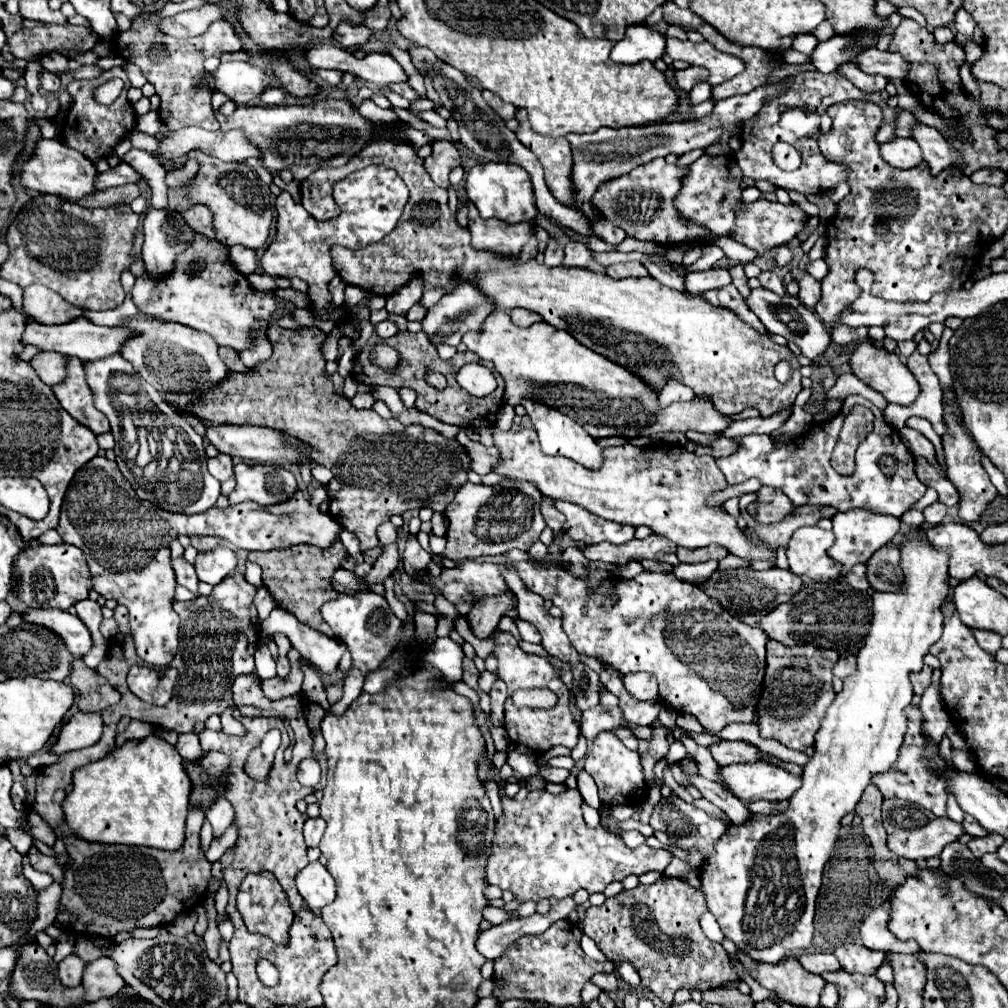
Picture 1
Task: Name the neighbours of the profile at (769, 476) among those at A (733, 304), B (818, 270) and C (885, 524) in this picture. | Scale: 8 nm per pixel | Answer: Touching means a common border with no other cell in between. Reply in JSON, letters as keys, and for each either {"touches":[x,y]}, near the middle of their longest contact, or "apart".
{"A":"apart","B":"apart","C":{"touches":[869,511]}}

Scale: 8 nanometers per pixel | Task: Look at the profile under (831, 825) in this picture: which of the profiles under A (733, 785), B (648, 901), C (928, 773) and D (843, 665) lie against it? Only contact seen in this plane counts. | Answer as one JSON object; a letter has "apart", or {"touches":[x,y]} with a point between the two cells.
{"A":{"touches":[797,789]},"B":{"touches":[705,898]},"C":{"touches":[900,746]},"D":{"touches":[855,669]}}

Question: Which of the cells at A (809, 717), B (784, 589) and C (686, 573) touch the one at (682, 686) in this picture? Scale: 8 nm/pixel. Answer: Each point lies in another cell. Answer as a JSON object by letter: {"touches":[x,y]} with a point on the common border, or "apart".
{"A":{"touches":[762,681]},"B":{"touches":[726,609]},"C":{"touches":[685,580]}}

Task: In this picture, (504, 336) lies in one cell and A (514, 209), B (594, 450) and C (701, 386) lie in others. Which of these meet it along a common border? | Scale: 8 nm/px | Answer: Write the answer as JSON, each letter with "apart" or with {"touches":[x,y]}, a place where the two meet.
{"A":"apart","B":{"touches":[562,413]},"C":{"touches":[601,355]}}

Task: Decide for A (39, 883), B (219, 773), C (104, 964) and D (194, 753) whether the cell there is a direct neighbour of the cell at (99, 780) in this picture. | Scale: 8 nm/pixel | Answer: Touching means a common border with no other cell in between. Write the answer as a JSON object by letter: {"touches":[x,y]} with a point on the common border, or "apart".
{"A":"apart","B":{"touches":[190,782]},"C":"apart","D":{"touches":[178,753]}}

